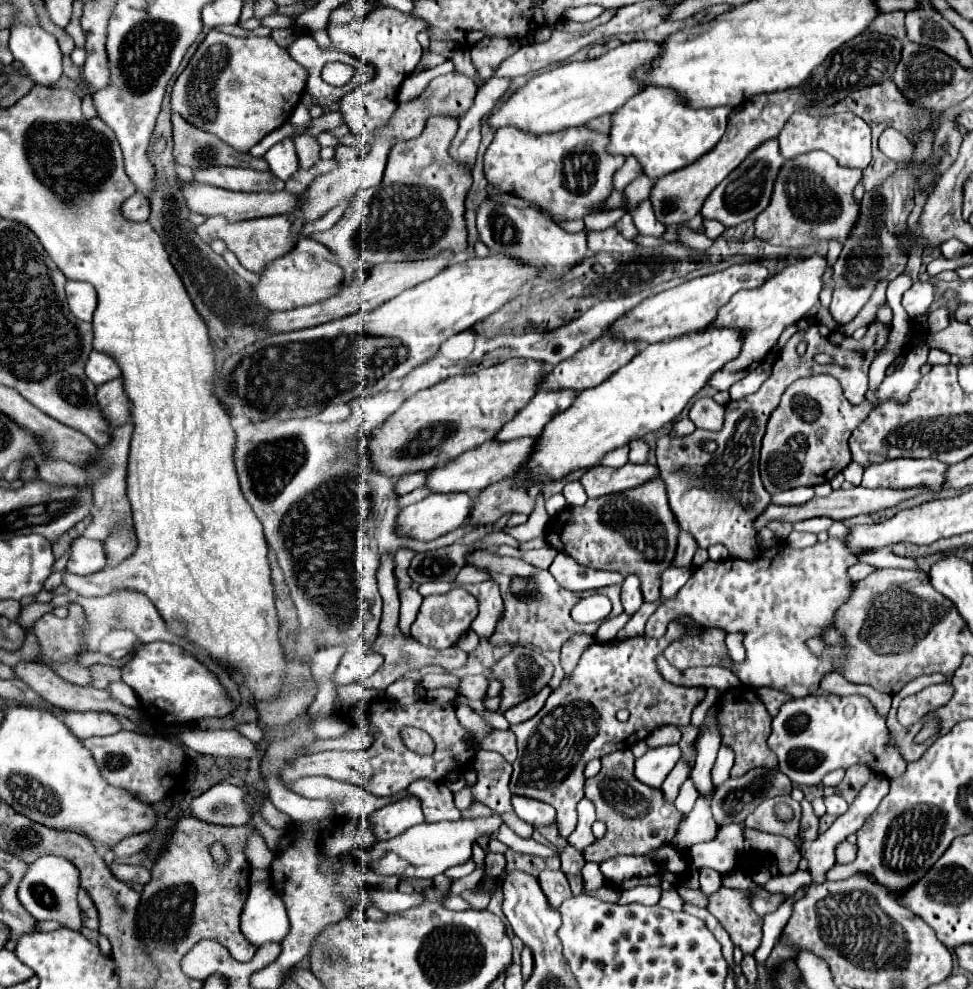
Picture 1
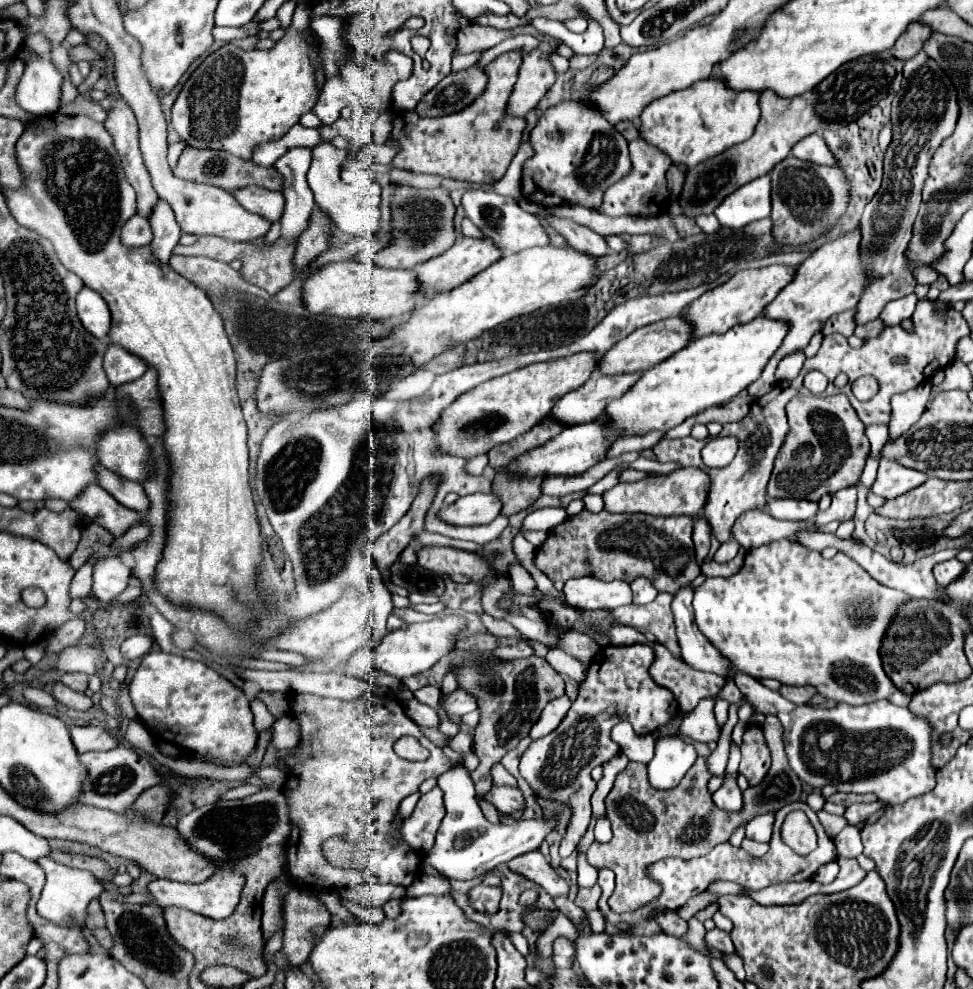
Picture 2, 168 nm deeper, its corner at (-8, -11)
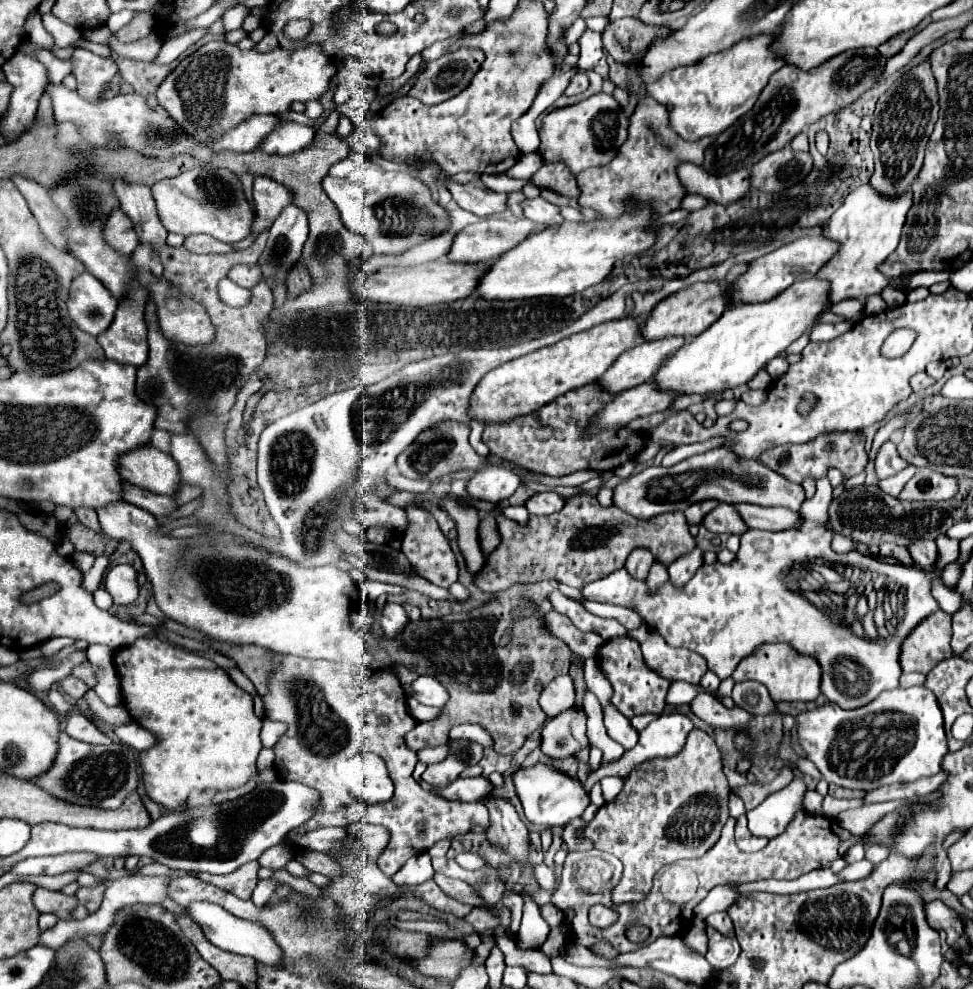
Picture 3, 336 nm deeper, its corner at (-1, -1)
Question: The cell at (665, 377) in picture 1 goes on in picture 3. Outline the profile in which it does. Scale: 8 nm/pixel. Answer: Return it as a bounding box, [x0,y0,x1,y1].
[653,278,831,394]

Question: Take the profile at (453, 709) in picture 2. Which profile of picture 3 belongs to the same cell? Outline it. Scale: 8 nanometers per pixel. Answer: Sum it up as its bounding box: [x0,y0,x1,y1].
[411,676,449,706]

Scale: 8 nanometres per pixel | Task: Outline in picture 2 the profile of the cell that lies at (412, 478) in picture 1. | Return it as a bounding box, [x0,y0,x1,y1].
[466,456,488,476]

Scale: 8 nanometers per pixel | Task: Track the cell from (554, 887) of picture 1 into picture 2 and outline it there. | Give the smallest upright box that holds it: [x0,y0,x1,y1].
[508,850,570,898]

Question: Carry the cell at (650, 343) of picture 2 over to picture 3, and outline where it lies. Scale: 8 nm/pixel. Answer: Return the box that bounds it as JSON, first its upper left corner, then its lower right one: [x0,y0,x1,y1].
[643,280,729,340]

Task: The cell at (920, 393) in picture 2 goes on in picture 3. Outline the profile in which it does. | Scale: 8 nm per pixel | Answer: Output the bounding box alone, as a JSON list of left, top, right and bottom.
[875,442,909,480]

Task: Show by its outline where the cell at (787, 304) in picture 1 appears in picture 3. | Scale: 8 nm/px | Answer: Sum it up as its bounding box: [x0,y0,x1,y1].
[819,184,950,304]

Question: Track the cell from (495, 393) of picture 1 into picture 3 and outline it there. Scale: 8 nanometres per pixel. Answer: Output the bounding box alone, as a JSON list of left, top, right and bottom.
[471,316,645,422]

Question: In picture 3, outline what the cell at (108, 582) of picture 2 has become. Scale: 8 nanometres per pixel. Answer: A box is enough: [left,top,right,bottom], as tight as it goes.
[105,564,139,604]

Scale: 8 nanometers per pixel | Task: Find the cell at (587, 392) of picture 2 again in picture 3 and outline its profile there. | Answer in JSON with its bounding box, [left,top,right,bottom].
[599,336,685,392]

